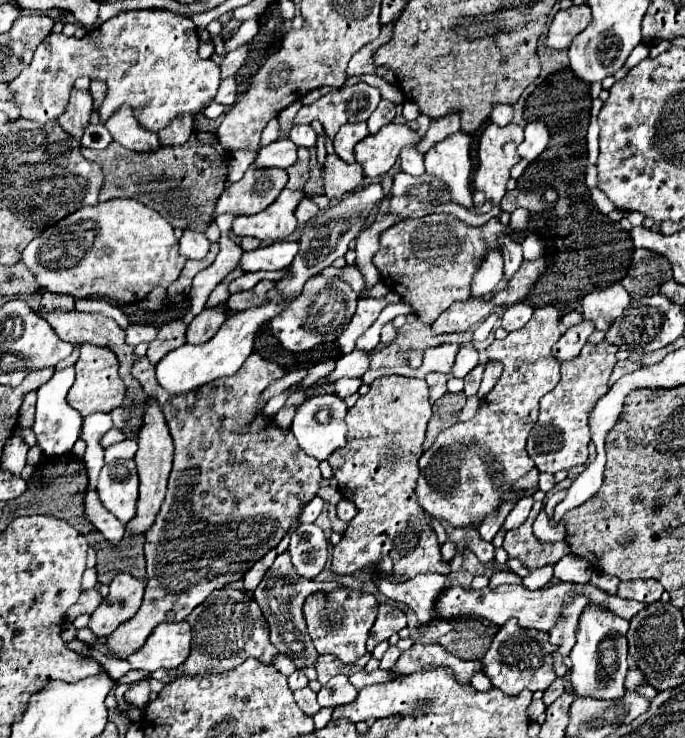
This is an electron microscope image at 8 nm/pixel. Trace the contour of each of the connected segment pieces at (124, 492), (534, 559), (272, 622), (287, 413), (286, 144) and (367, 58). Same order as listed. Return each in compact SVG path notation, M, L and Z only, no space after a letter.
M116 460L100 472L100 500L122 524L134 516L138 498L138 474L134 460Z
M534 502L526 522L522 526L506 532L504 546L502 546L510 558L520 560L528 570L534 570L534 568L540 568L546 564L556 564L562 556L570 554L570 546L566 546L566 542L544 544L534 536L532 522L536 520L540 510L542 510L542 502Z
M288 550L276 556L274 564L266 570L262 582L254 590L254 600L262 608L262 614L268 622L268 626L270 626L270 642L278 648L280 654L288 656L296 664L298 672L302 672L306 668L314 668L316 660L320 656L314 650L314 644L308 636L306 622L304 622L304 616L302 616L302 604L304 604L306 596L312 594L312 592L318 592L318 590L322 590L320 584L316 584L314 580L306 580L306 578L298 576L298 572L294 570L294 566L290 562Z
M284 406L276 416L274 416L274 420L276 420L276 424L280 426L280 428L290 428L290 422L292 422L292 418L294 418L294 410L296 410L296 406Z
M276 140L264 148L260 148L258 156L254 158L254 168L282 168L286 170L296 162L298 146L292 140Z
M386 24L386 26L382 26L382 32L380 32L380 36L378 36L374 42L362 46L362 48L352 56L352 60L350 60L350 64L348 64L348 70L346 70L348 78L352 78L352 76L364 76L364 74L384 76L388 70L386 70L384 66L374 66L372 56L374 56L374 52L376 52L384 42L388 42L390 38L392 38L392 24Z

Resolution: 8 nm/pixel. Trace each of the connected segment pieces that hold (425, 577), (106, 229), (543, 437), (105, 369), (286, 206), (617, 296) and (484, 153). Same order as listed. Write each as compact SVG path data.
M374 574L374 582L378 586L378 590L388 596L394 598L394 602L402 602L408 608L412 608L418 616L418 632L424 634L428 624L432 622L432 612L434 612L434 604L438 600L438 596L442 594L442 590L446 590L450 576L446 574L420 574L412 580L404 580L404 582L396 582L392 578L384 578L378 582L378 574Z
M108 200L96 206L84 206L82 210L62 218L62 222L46 228L24 248L22 262L44 290L70 294L74 298L104 296L128 304L144 300L156 286L168 288L174 284L184 268L186 258L178 254L178 240L172 226L156 210L150 210L134 200Z
M600 342L596 346L586 344L576 358L562 362L562 378L558 386L554 386L554 390L542 396L540 418L526 442L526 450L540 472L556 474L560 470L586 464L590 442L588 414L606 394L608 376L612 374L612 368L616 364L616 352L618 348L608 342Z
M82 344L80 358L74 368L76 368L76 382L68 392L68 404L74 410L78 410L82 416L88 416L92 412L110 412L122 404L126 386L118 374L118 358L110 348Z
M284 188L282 194L260 214L238 216L232 224L236 236L254 236L260 240L282 240L296 228L294 210L304 198L304 190Z
M616 282L604 290L592 290L590 294L586 294L582 300L582 314L586 320L594 322L596 330L608 330L628 304L628 292L620 282Z
M488 124L478 140L478 168L474 174L474 188L484 192L488 200L492 200L494 204L500 204L504 192L506 192L506 182L510 178L510 168L520 162L518 154L516 154L516 146L522 142L524 138L524 130L518 124L506 124L504 128L496 126L496 124Z

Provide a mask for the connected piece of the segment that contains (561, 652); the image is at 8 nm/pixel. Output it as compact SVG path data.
M576 596L568 606L564 606L562 614L564 618L548 632L550 634L550 644L558 646L558 649L553 654L554 669L558 677L564 677L568 668L562 664L564 656L570 654L574 642L576 642L576 632L578 632L578 618L586 606L588 598L586 596Z

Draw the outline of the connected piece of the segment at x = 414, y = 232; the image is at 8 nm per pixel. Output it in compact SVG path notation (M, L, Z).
M428 214L422 218L406 218L380 234L380 250L374 254L374 266L382 278L390 280L386 286L408 302L416 318L430 324L450 304L470 298L470 284L490 250L502 252L498 240L506 234L498 218L484 226L468 226L452 214Z

